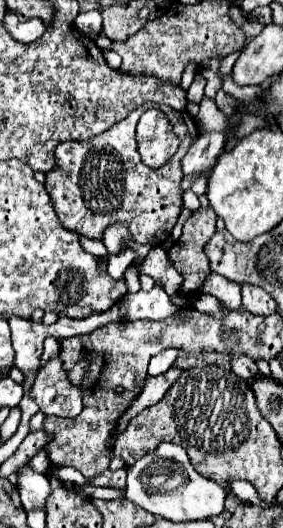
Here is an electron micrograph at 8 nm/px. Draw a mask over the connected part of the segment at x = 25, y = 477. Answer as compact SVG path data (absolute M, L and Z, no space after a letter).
M28 467L18 469L18 473L20 473L20 479L18 479L16 487L20 491L20 499L22 499L24 509L26 511L34 511L34 509L46 511L46 501L52 493L48 479Z

